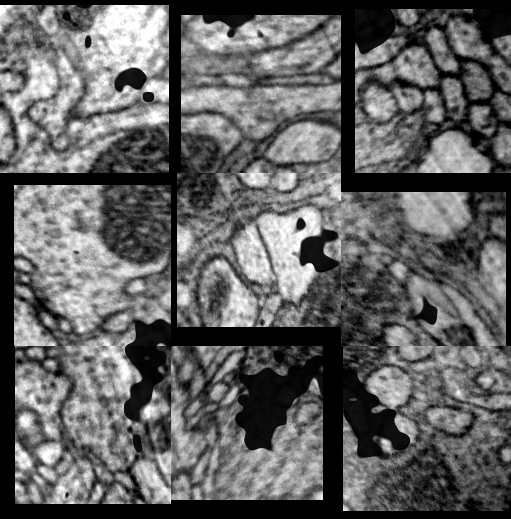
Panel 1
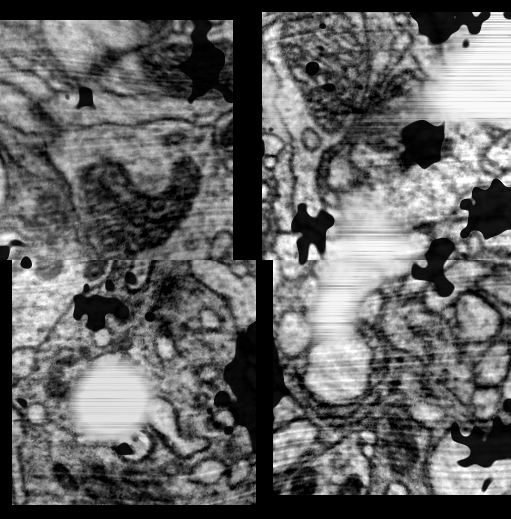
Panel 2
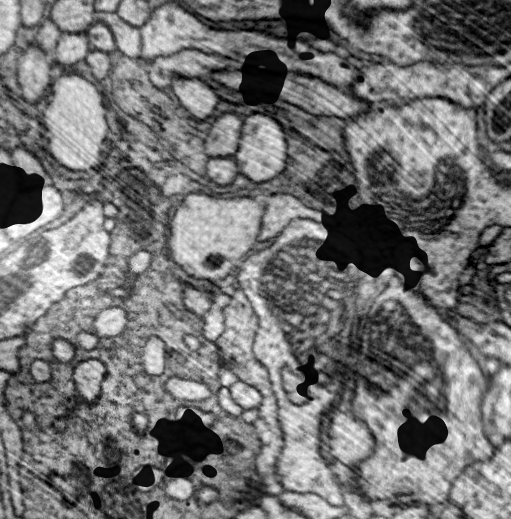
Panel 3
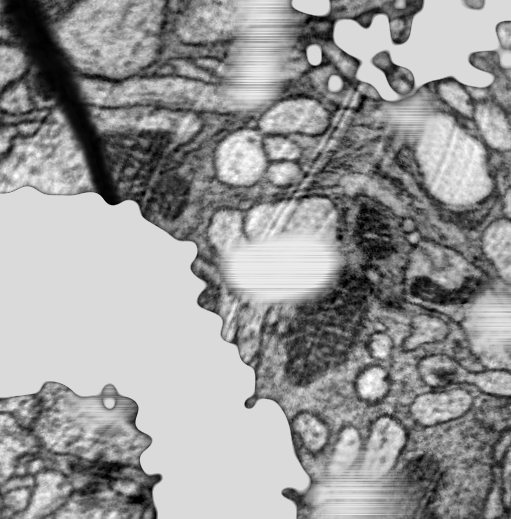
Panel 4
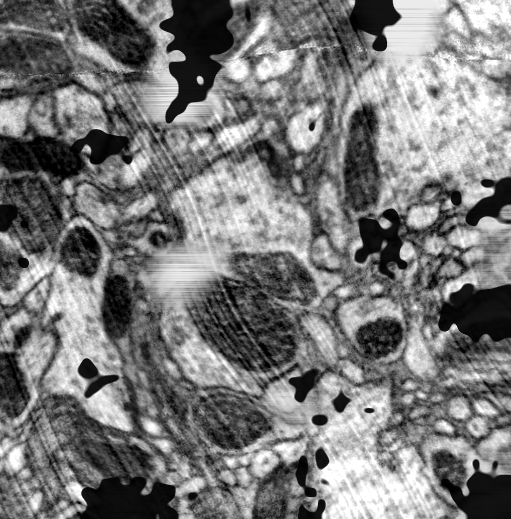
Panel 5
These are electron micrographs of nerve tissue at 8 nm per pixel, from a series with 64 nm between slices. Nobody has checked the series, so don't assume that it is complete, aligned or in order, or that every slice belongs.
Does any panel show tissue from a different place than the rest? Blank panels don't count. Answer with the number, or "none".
5

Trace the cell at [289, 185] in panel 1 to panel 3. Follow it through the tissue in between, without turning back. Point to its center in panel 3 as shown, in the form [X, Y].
[221, 171]

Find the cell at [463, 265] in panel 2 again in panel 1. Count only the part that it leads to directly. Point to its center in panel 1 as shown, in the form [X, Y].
[377, 101]

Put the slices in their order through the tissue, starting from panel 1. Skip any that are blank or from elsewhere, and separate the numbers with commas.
1, 4, 2, 3

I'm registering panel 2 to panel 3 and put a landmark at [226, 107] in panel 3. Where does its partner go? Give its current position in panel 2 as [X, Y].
[503, 321]

